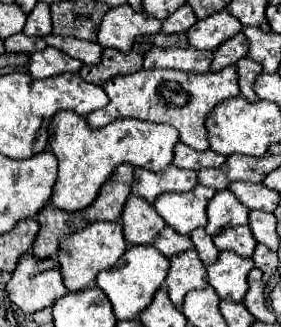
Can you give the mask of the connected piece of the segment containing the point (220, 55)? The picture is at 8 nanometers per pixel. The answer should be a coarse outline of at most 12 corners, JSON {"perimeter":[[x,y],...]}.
{"perimeter":[[235,34],[215,50],[211,72],[247,56],[247,38]]}

